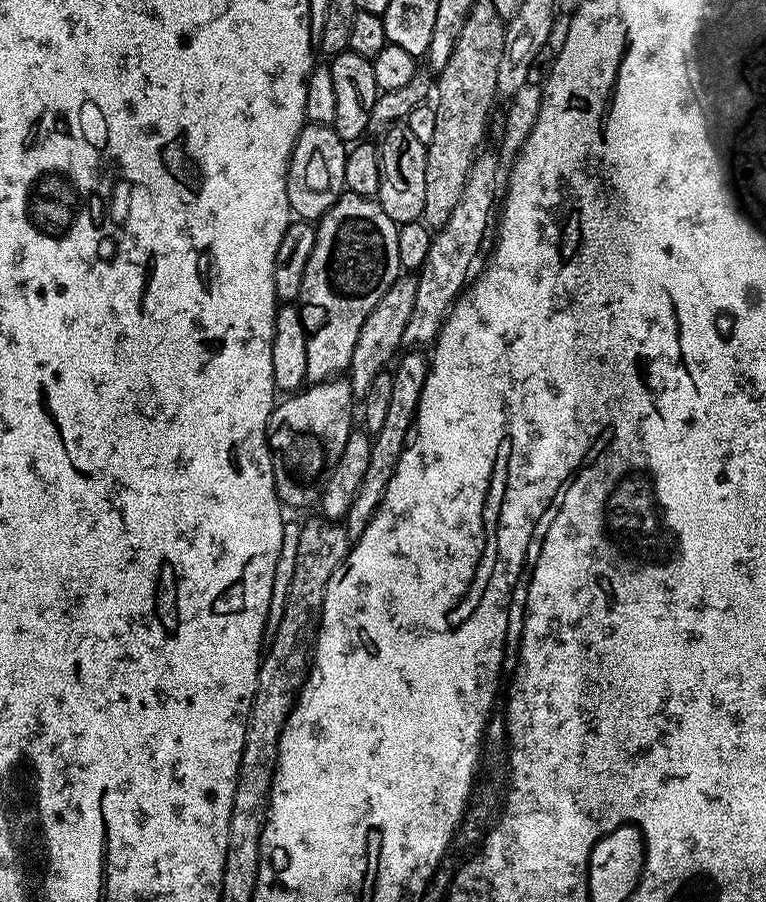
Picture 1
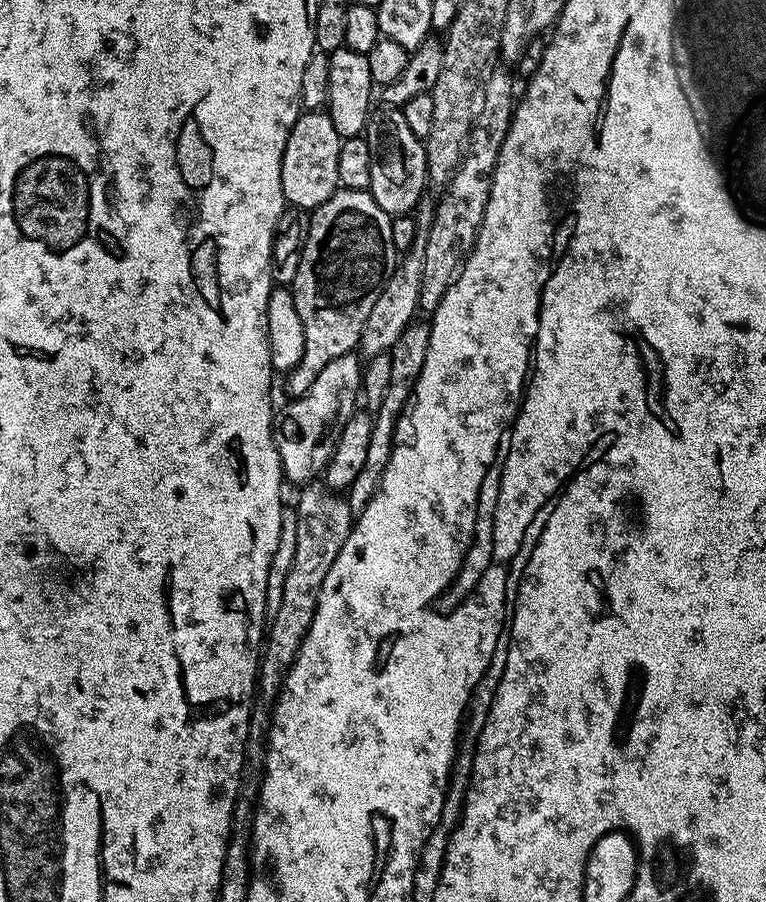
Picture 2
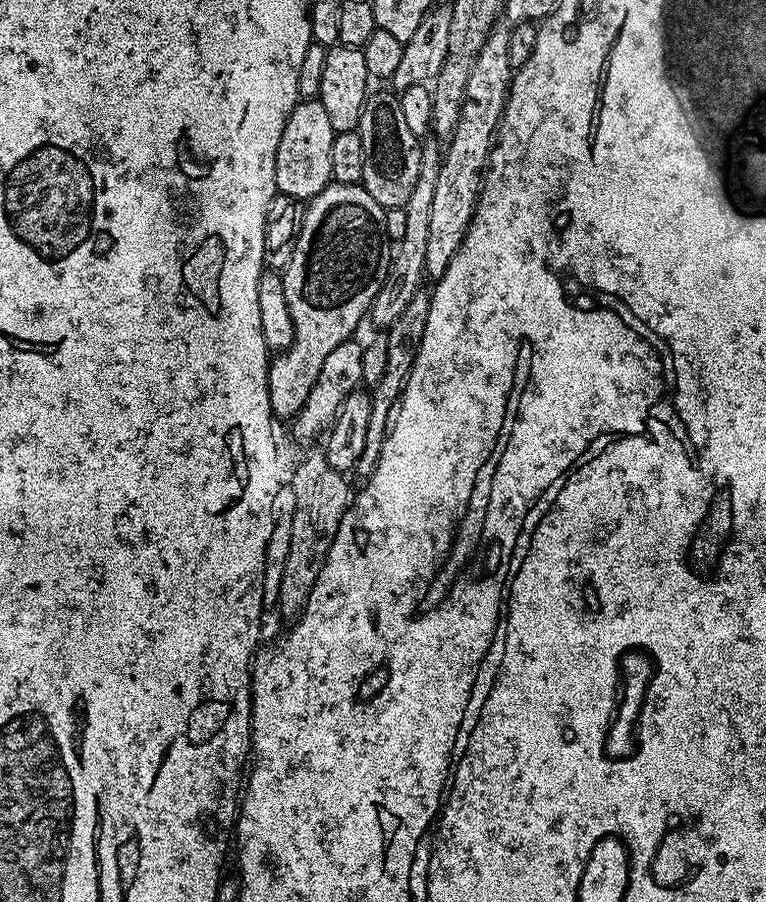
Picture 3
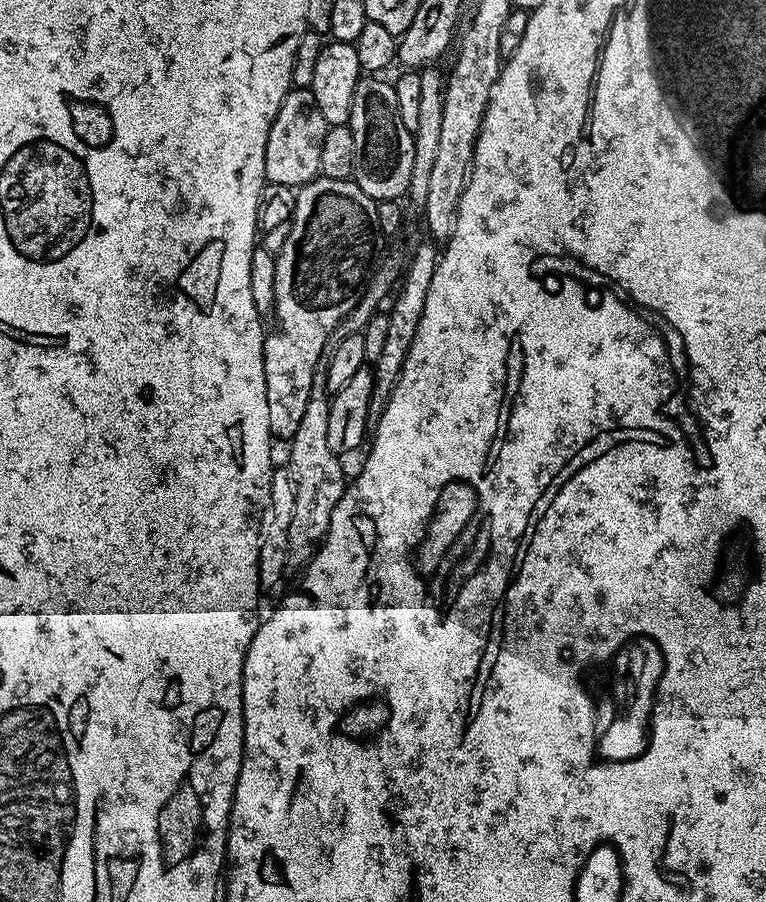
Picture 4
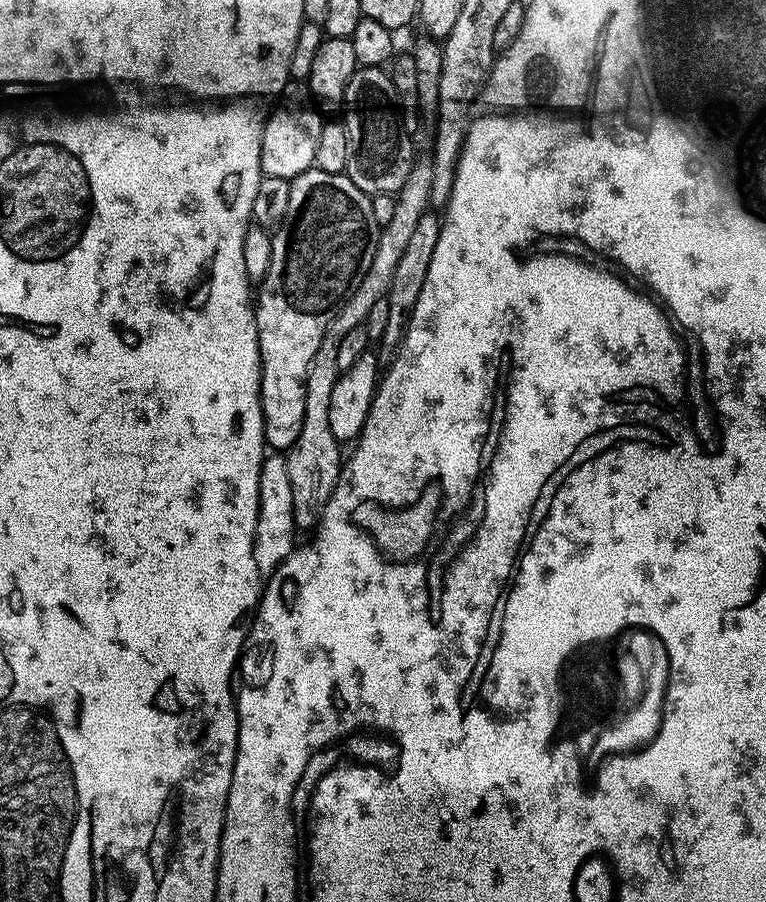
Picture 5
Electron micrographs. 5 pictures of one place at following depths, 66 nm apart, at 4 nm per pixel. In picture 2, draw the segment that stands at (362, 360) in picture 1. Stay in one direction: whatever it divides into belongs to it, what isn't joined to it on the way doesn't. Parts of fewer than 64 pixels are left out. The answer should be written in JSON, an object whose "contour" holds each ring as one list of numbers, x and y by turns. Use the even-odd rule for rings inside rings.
{"contour":[[425,194,420,203,417,204,414,213,416,222,416,237,414,246,409,252,403,253,399,257,395,270,390,274,390,282,378,294,378,302,370,310,370,315,366,317,366,326,362,326,358,352,361,357,369,358,383,352,391,353,394,342,402,338,402,330,417,319,420,307,420,291,422,290,422,258,426,258,426,238,432,225,432,213,434,211,434,200,431,195]]}

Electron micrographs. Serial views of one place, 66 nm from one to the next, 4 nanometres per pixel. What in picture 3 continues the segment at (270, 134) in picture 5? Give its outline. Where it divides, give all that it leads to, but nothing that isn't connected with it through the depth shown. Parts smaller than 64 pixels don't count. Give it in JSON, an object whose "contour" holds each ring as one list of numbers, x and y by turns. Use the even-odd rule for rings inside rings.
{"contour":[[319,98,314,100,301,99,292,107,291,114,286,118,286,126,282,130,282,138,278,138,278,152,274,158,274,178,279,195,293,196,298,202,307,202,319,194,328,184,333,183,330,170,330,150,334,147,336,131,330,126,330,118]]}

